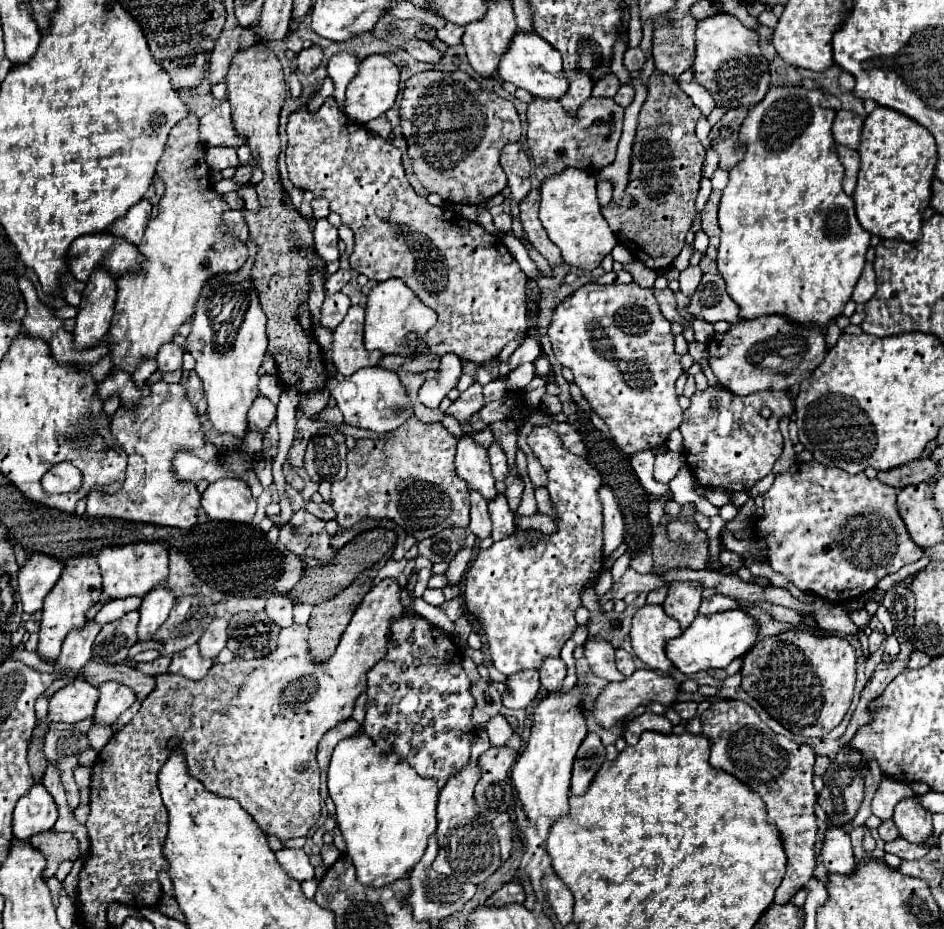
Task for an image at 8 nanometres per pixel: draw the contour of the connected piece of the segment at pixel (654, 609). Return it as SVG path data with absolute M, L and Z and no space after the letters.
M645 604L633 616L631 626L631 646L633 652L649 668L659 672L673 670L673 664L665 656L665 644L681 634L679 622L667 616L659 604Z

